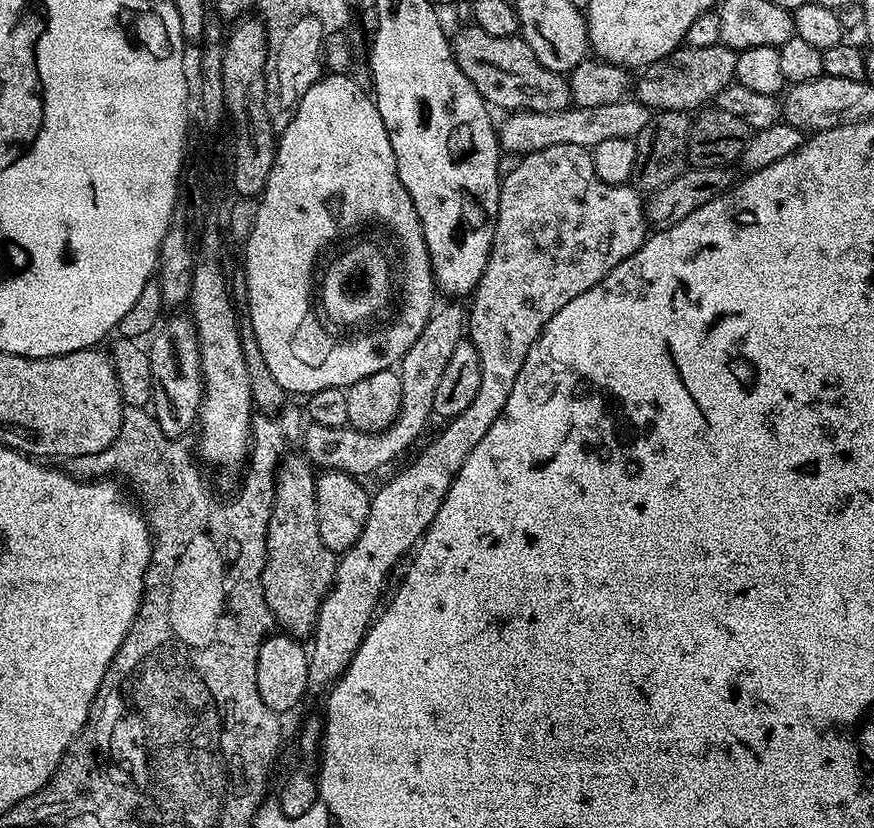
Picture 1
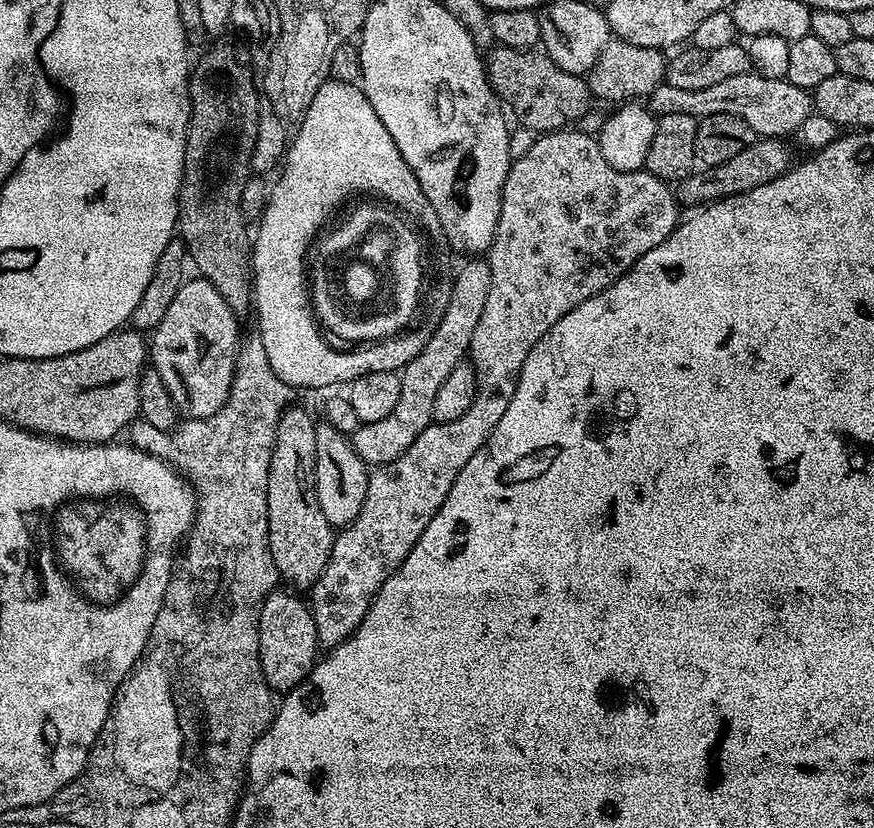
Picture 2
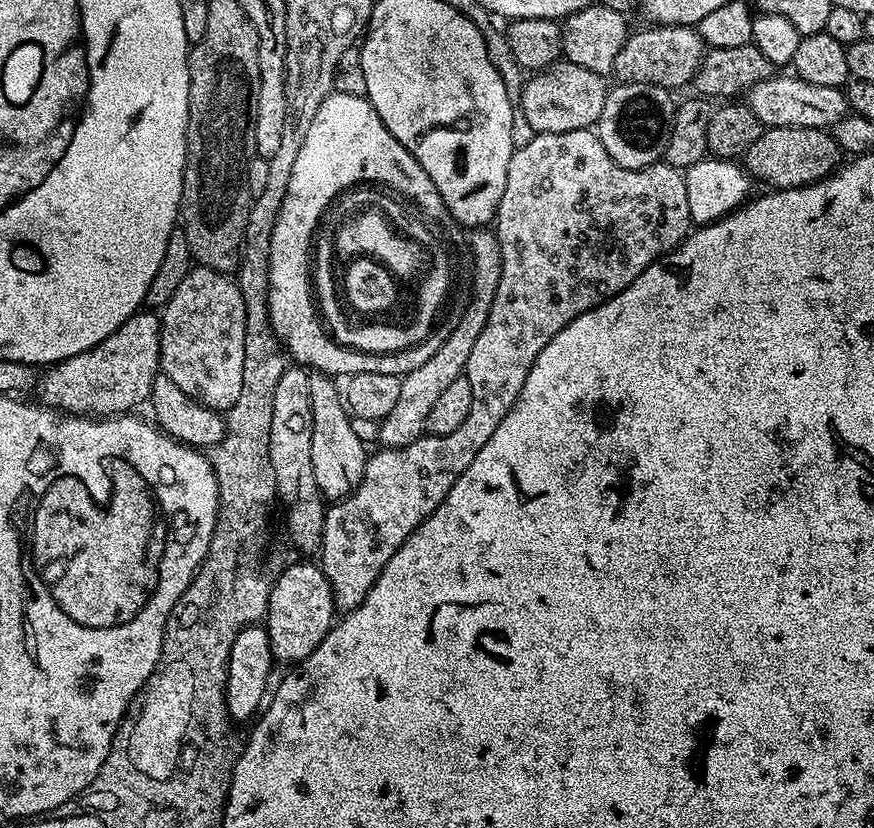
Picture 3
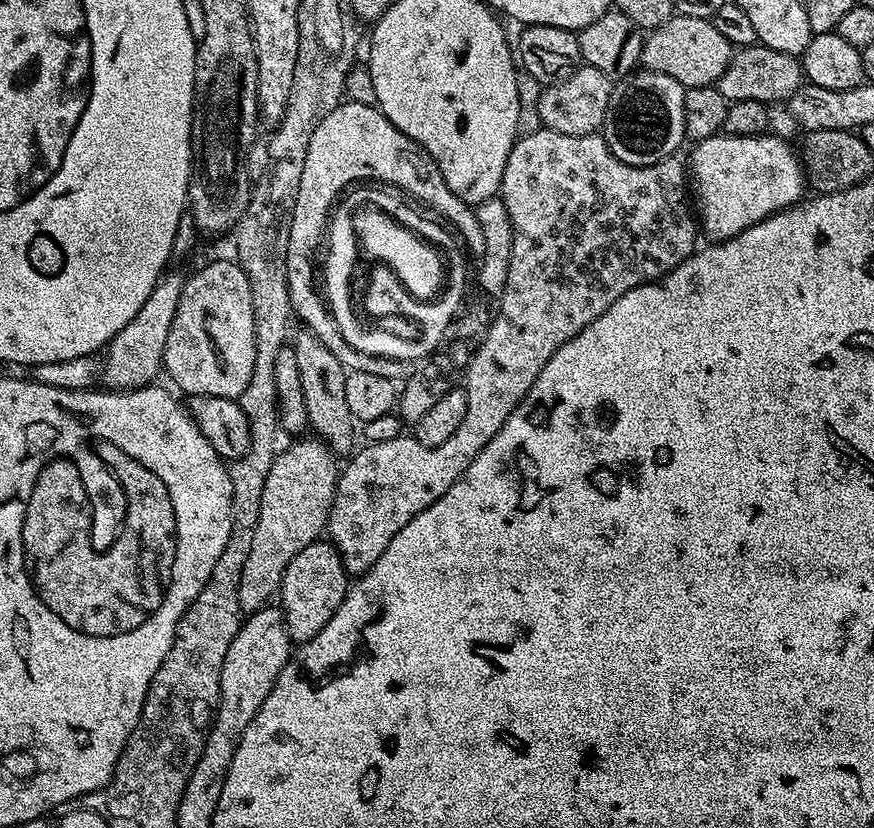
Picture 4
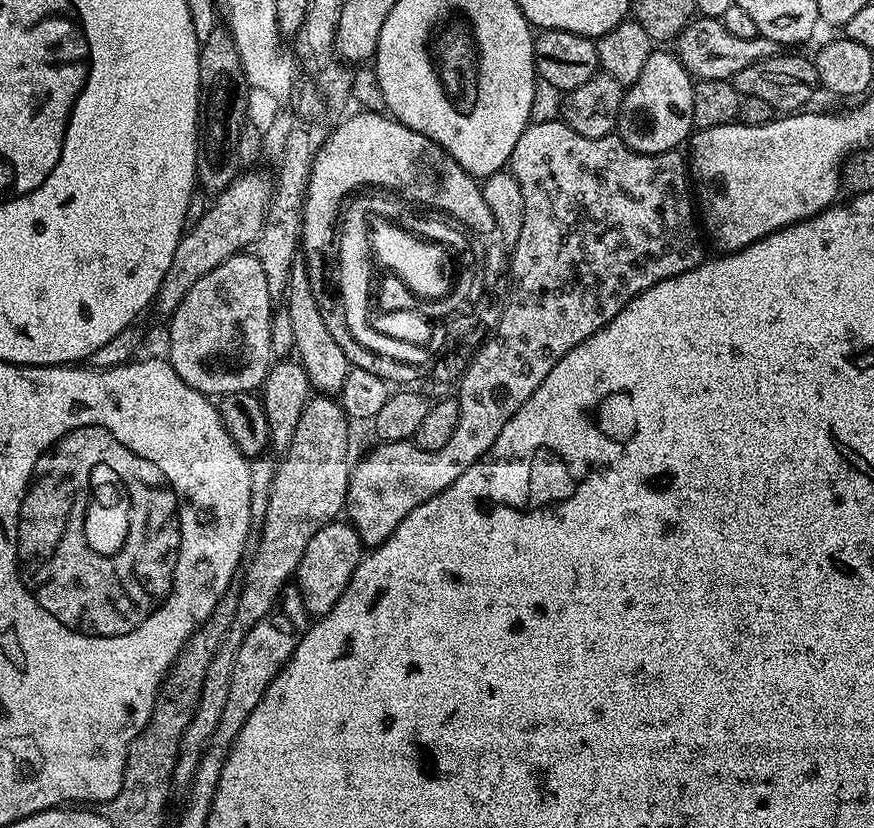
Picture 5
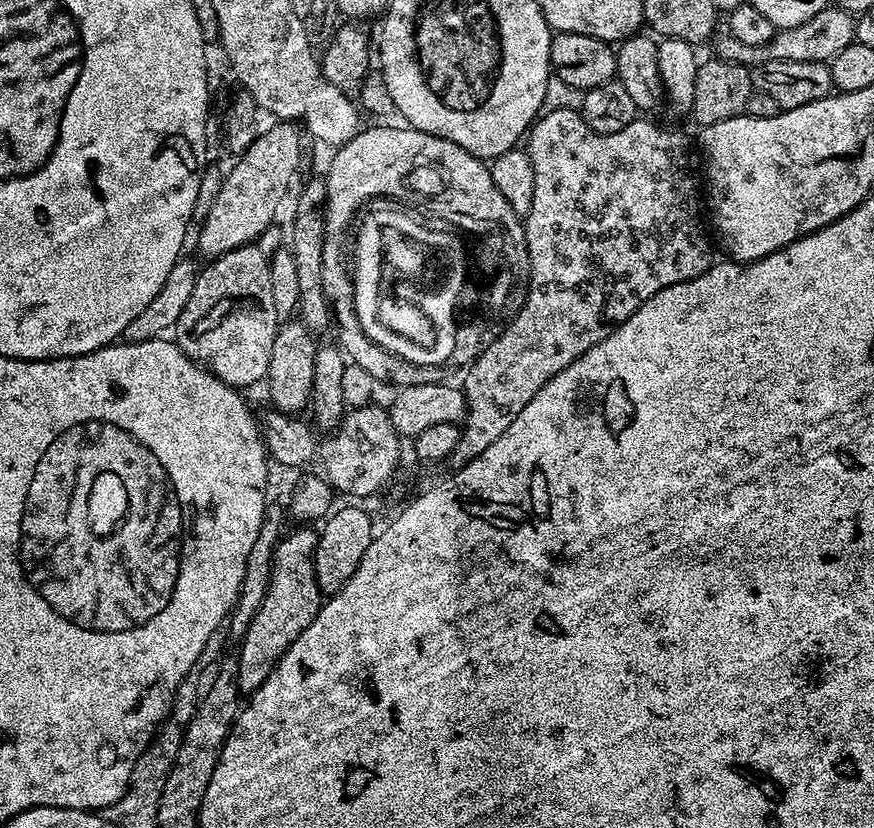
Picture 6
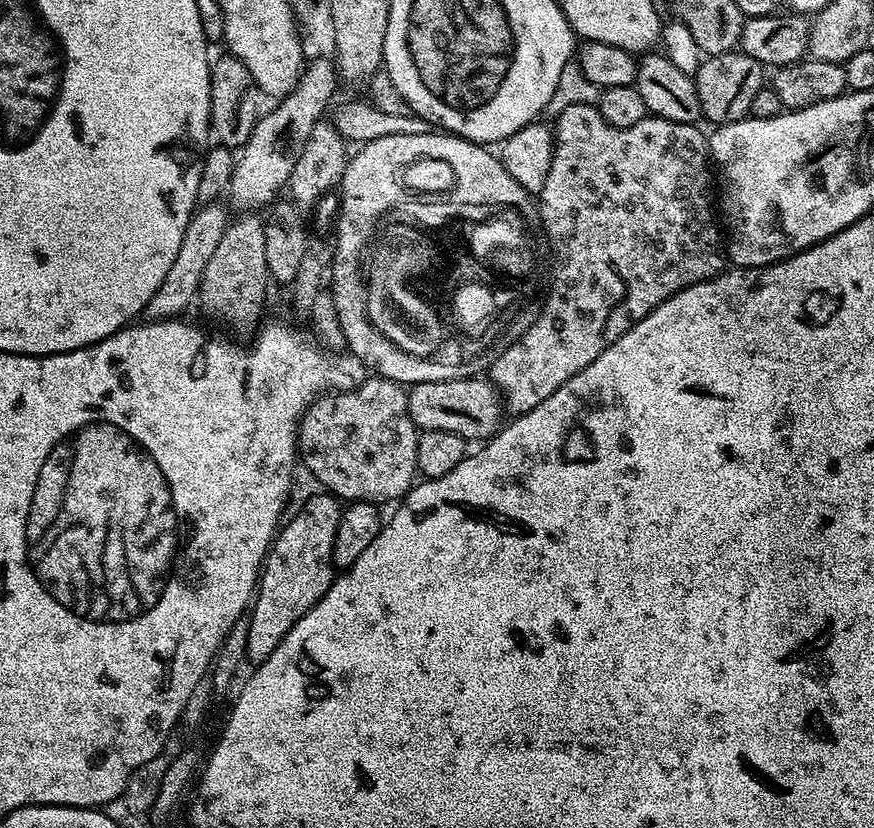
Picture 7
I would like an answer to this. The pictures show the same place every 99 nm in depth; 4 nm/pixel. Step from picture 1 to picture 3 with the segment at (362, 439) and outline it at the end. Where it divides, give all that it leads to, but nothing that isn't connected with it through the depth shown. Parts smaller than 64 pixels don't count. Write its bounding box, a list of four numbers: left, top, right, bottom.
[379,226,502,448]

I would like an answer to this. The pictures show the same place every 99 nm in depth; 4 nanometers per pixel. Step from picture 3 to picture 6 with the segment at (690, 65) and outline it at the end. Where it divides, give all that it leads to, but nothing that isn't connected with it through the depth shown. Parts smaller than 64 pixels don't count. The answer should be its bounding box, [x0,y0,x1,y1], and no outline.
[718,6,856,66]

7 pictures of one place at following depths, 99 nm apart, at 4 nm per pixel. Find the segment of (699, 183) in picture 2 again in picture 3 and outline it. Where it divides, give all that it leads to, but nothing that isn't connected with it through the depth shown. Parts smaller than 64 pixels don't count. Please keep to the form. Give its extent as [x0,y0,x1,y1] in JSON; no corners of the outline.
[742,127,842,189]

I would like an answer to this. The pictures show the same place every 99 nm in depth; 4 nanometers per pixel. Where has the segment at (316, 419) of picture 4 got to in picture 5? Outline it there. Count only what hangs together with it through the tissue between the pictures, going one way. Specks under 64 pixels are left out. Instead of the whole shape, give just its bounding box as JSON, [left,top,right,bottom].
[286,258,350,394]

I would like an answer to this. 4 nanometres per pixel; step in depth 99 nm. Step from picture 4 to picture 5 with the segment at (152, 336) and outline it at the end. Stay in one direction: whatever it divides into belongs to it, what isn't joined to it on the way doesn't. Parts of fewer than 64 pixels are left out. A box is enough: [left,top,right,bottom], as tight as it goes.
[154,170,273,314]

